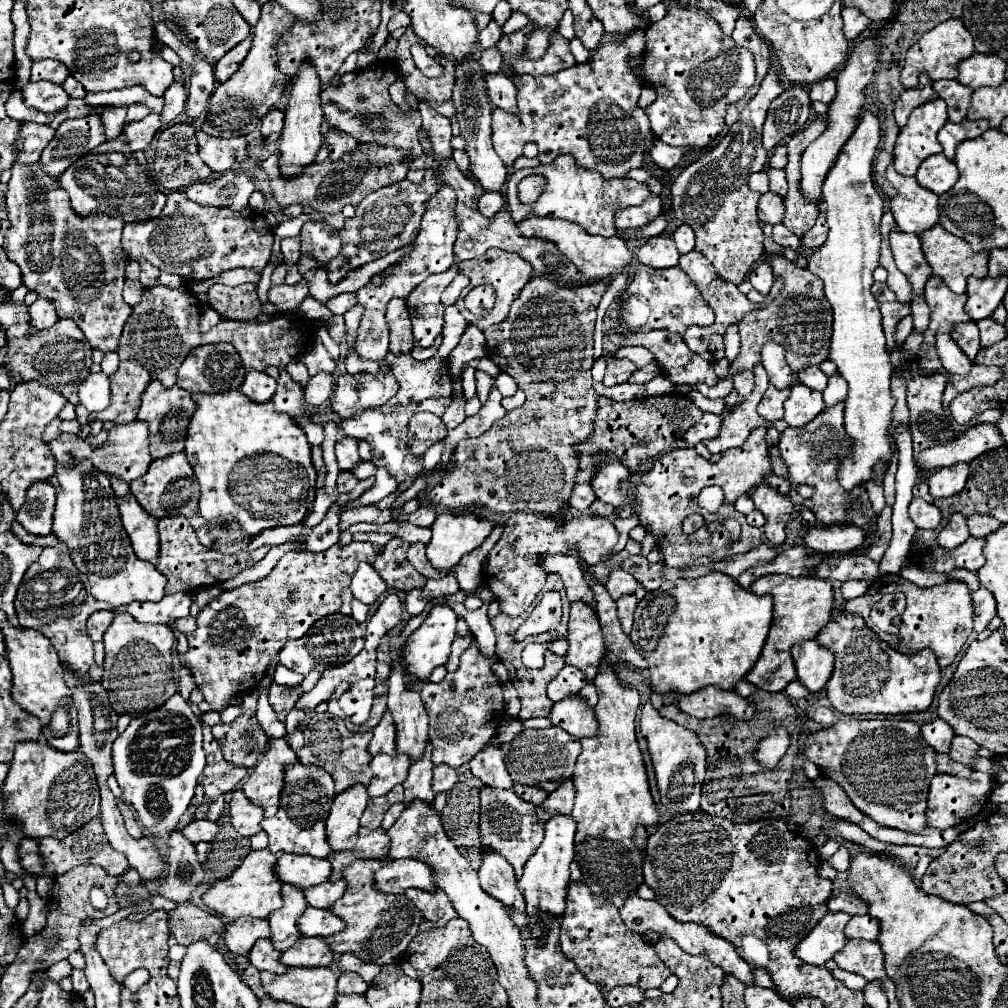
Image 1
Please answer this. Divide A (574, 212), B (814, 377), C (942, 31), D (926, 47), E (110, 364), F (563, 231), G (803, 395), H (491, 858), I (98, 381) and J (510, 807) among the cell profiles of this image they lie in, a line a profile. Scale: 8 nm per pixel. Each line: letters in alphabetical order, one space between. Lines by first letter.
A
B
C D
E
F
G
H
I
J

